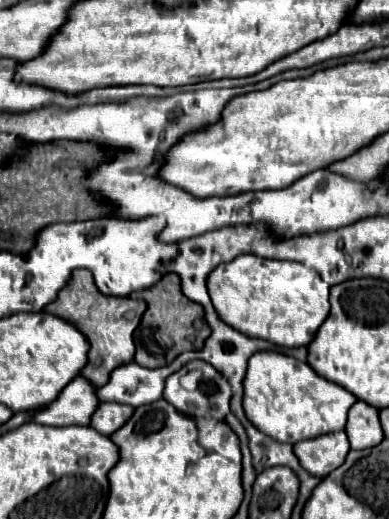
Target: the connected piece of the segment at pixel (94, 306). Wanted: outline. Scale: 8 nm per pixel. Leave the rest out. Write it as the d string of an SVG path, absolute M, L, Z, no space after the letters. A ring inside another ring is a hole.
M75 270L69 284L59 292L57 300L45 306L45 312L51 312L67 322L73 322L89 340L91 350L89 350L89 362L81 370L81 374L91 380L95 386L105 386L109 380L109 374L125 364L133 362L135 354L135 344L133 344L133 332L139 326L139 320L143 312L147 310L145 300L141 298L119 298L119 296L107 296L101 294L93 282L93 274L89 270ZM133 310L133 320L127 318L127 312Z

